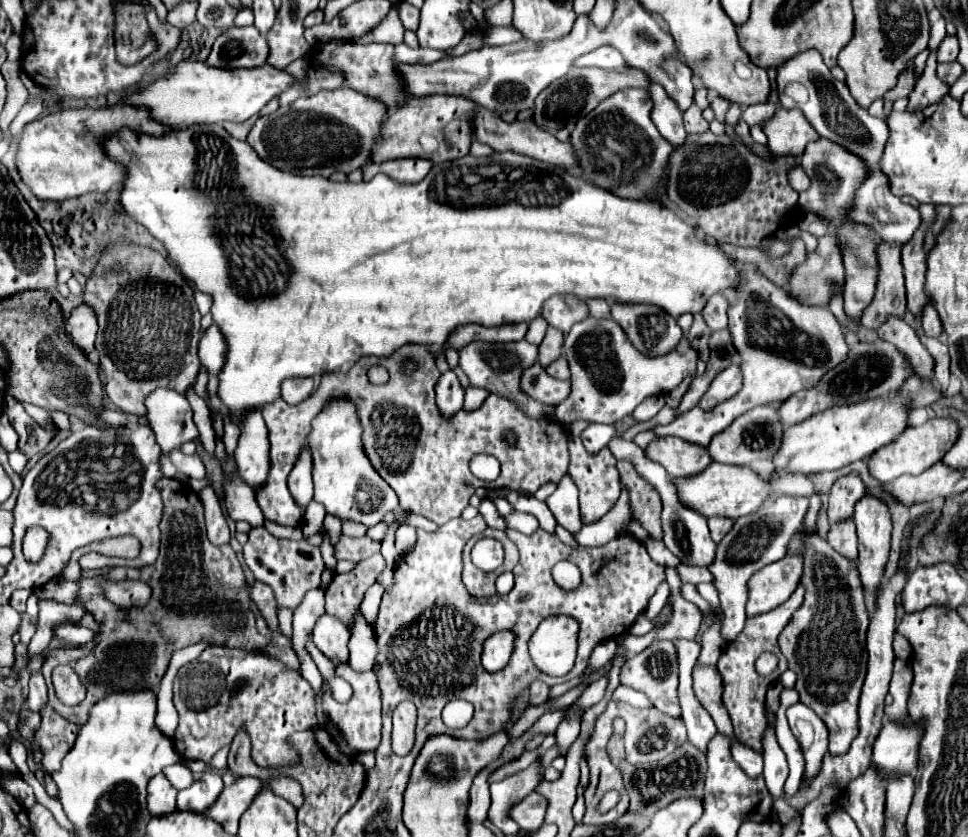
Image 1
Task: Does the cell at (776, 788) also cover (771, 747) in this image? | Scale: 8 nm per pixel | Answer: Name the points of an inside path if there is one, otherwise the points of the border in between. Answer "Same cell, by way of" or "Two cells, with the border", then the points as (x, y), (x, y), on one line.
Same cell, by way of (773, 781)

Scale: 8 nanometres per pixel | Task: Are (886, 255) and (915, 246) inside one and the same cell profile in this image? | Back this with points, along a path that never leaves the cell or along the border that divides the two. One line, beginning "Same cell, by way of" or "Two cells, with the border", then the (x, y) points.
Two cells, with the border (901, 247), (900, 254), (902, 263), (902, 274), (904, 275), (904, 284), (906, 289), (907, 300), (906, 310), (908, 313)

